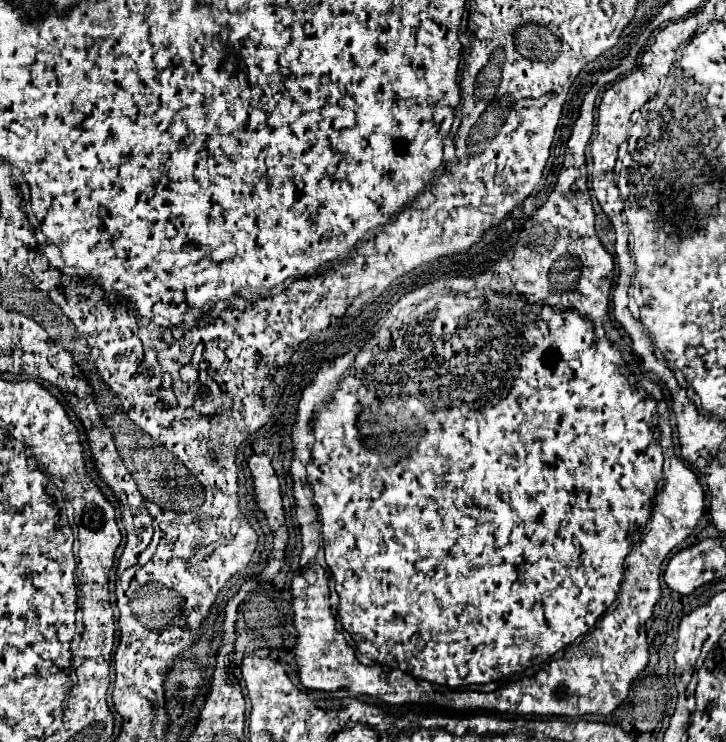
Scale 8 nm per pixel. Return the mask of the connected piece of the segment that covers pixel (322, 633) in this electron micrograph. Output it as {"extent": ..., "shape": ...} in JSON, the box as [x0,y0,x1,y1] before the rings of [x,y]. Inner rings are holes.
{"extent":[292,125,704,717],"shape":[[[574,125],[574,127],[572,127],[572,135],[566,139],[568,143],[566,143],[564,161],[562,161],[562,167],[560,167],[562,173],[558,173],[556,185],[554,185],[554,189],[550,191],[546,203],[544,203],[542,207],[538,207],[536,211],[534,211],[534,209],[532,209],[532,211],[526,211],[524,217],[512,217],[512,213],[510,213],[510,217],[506,217],[506,221],[504,221],[502,225],[496,227],[496,263],[494,263],[492,267],[488,267],[488,271],[484,271],[484,273],[478,277],[478,279],[482,281],[482,285],[486,285],[484,291],[472,291],[472,293],[466,295],[466,297],[452,297],[452,293],[446,293],[444,297],[436,297],[436,301],[428,301],[428,305],[424,305],[424,313],[420,313],[420,305],[422,305],[422,303],[418,303],[418,301],[402,301],[402,299],[394,297],[394,291],[384,289],[384,297],[372,297],[372,281],[370,281],[370,279],[368,279],[368,301],[366,301],[366,299],[364,299],[364,301],[360,299],[362,289],[358,289],[358,313],[354,313],[354,309],[352,309],[352,313],[346,313],[346,315],[350,315],[350,317],[346,317],[346,325],[356,325],[356,327],[360,325],[360,331],[354,331],[354,337],[364,337],[364,339],[360,339],[358,343],[352,345],[354,355],[356,355],[352,367],[356,369],[356,375],[358,375],[358,379],[362,379],[362,381],[356,381],[356,377],[352,377],[352,373],[346,371],[344,385],[340,385],[340,389],[334,393],[334,399],[330,399],[330,401],[320,409],[318,419],[316,419],[316,423],[314,423],[316,441],[314,441],[314,447],[312,447],[310,463],[306,465],[307,483],[302,483],[302,479],[300,479],[300,481],[294,481],[296,515],[298,515],[300,533],[302,533],[302,543],[304,543],[302,553],[318,553],[320,543],[322,543],[322,539],[324,539],[324,545],[326,545],[326,547],[324,547],[326,563],[328,563],[328,567],[330,567],[330,571],[332,571],[332,573],[328,573],[328,571],[324,571],[324,569],[318,569],[318,571],[316,571],[318,579],[316,579],[316,583],[312,583],[312,585],[304,579],[302,571],[298,571],[298,573],[294,575],[294,579],[292,579],[292,597],[294,597],[292,607],[294,607],[296,635],[298,635],[298,643],[296,643],[294,655],[296,655],[296,663],[298,663],[298,671],[300,671],[300,681],[302,681],[302,685],[304,685],[306,689],[336,691],[336,689],[340,689],[340,687],[346,687],[346,689],[350,689],[352,693],[358,693],[358,695],[370,695],[370,697],[376,697],[376,699],[380,699],[380,701],[384,701],[384,703],[390,703],[390,705],[404,705],[404,703],[430,703],[430,705],[436,705],[436,697],[438,697],[438,705],[440,705],[440,707],[444,707],[444,709],[454,709],[454,711],[494,709],[494,711],[498,711],[498,713],[516,713],[516,715],[564,715],[564,717],[582,717],[582,715],[608,715],[608,713],[612,713],[612,711],[628,697],[628,689],[630,689],[632,681],[634,681],[634,679],[638,677],[638,673],[646,667],[646,663],[648,663],[648,643],[646,643],[646,627],[644,627],[644,623],[646,623],[646,619],[652,615],[652,609],[654,609],[656,601],[660,599],[660,581],[658,581],[660,567],[662,567],[662,561],[666,559],[666,555],[668,555],[678,543],[682,543],[682,541],[692,533],[692,529],[696,527],[698,519],[702,517],[702,511],[704,511],[704,491],[702,491],[702,485],[700,485],[700,481],[698,481],[698,475],[696,475],[692,469],[688,469],[688,467],[674,455],[672,429],[670,429],[668,419],[664,419],[664,417],[660,417],[660,441],[656,439],[656,427],[658,427],[656,401],[654,401],[642,387],[638,387],[638,381],[636,381],[634,373],[628,369],[628,365],[626,365],[622,353],[620,353],[618,349],[614,349],[614,347],[610,345],[610,341],[606,339],[606,337],[610,337],[612,341],[618,341],[618,339],[616,339],[616,329],[612,327],[612,321],[610,321],[610,317],[608,317],[608,301],[610,301],[608,297],[610,297],[610,287],[612,287],[612,279],[614,279],[614,273],[612,273],[612,271],[614,271],[614,259],[612,259],[612,255],[604,249],[604,245],[600,243],[600,239],[596,237],[596,231],[594,231],[594,209],[592,209],[592,201],[590,201],[590,193],[588,193],[588,185],[586,185],[586,163],[584,163],[584,149],[586,149],[586,145],[588,145],[590,135],[592,135],[592,125]],[[492,305],[496,305],[496,313],[486,313],[486,309],[490,311]],[[420,333],[424,333],[424,341],[428,341],[428,345],[422,345],[422,343],[420,343]],[[448,337],[456,337],[456,347],[430,347],[432,341],[440,341],[440,345],[448,345]],[[362,383],[364,383],[366,387],[372,387],[372,405],[368,405],[368,425],[366,425],[366,431],[364,431],[364,421],[362,421]],[[664,459],[666,459],[666,467],[668,467],[668,477],[664,479],[664,485],[662,485],[662,487],[658,489],[658,493],[656,493],[658,479],[662,477],[662,461],[664,461]],[[640,529],[642,529],[642,541],[640,541],[640,547],[638,547],[638,551],[630,551],[630,549],[632,549],[632,543],[640,539]],[[616,595],[618,595],[618,605],[616,605],[616,609],[614,609],[610,615],[604,615],[604,611],[612,605],[612,601],[616,599]],[[336,615],[338,615],[338,619],[342,621],[342,627],[354,637],[356,649],[360,649],[360,653],[368,655],[372,661],[382,663],[384,667],[390,667],[390,669],[384,669],[384,667],[380,667],[380,665],[362,665],[362,663],[356,659],[356,655],[352,653],[352,647],[346,643],[342,631],[338,629]],[[570,643],[574,643],[572,651],[564,651],[564,655],[562,655],[560,659],[556,659],[554,663],[548,663],[546,669],[536,671],[532,677],[520,677],[520,679],[508,681],[508,683],[500,685],[496,691],[490,691],[490,693],[470,691],[470,689],[458,689],[458,687],[466,687],[466,685],[474,685],[474,683],[490,683],[490,681],[500,681],[500,679],[508,679],[508,677],[520,675],[520,673],[524,673],[524,671],[530,669],[530,667],[536,667],[536,665],[546,663],[554,653],[558,653],[560,649],[564,649],[564,647],[570,645]],[[408,673],[412,673],[416,679],[426,679],[426,681],[430,681],[430,683],[446,685],[446,687],[452,687],[452,689],[448,689],[448,691],[444,691],[444,693],[436,693],[436,691],[432,691],[430,685],[428,685],[428,689],[426,689],[426,685],[424,685],[422,681],[416,681],[416,679],[414,679],[412,675],[408,675]]]}

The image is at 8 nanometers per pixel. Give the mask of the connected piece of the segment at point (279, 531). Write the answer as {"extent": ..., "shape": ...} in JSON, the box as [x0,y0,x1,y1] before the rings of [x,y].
{"extent":[248,455,288,561],"shape":[[[252,455],[248,465],[250,465],[252,477],[254,477],[258,507],[260,507],[260,511],[266,513],[268,525],[274,533],[274,549],[272,549],[270,559],[284,561],[284,551],[288,545],[288,527],[286,527],[286,519],[284,519],[278,477],[266,455]]]}

